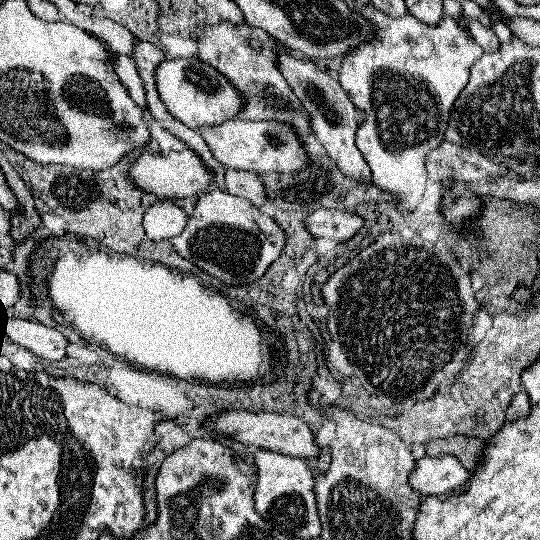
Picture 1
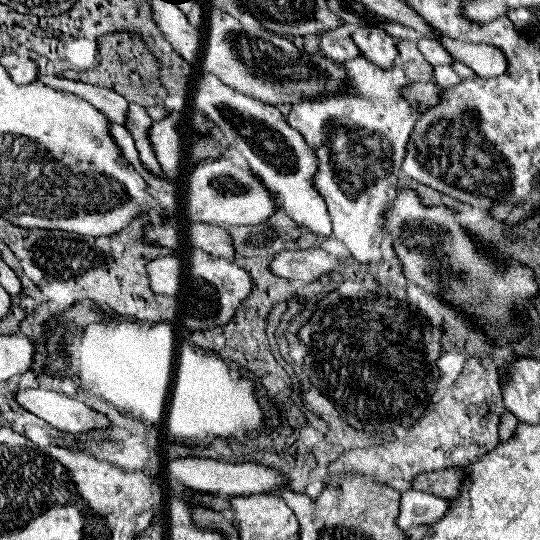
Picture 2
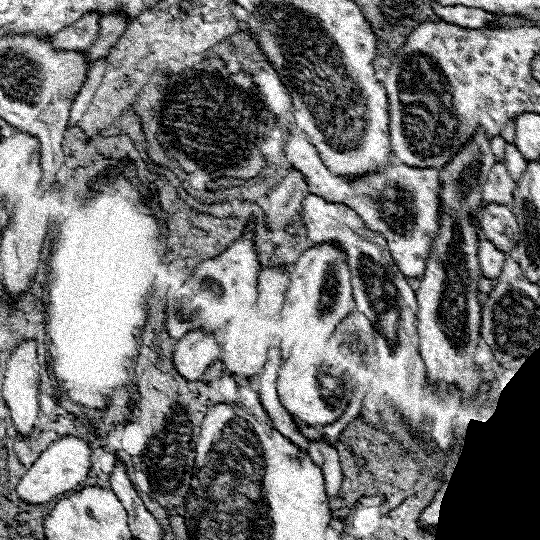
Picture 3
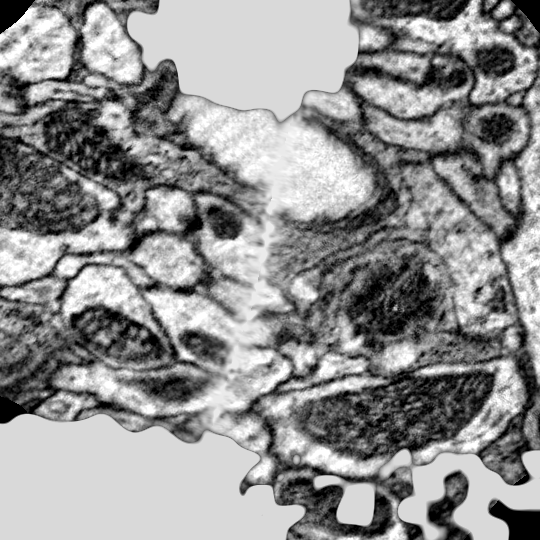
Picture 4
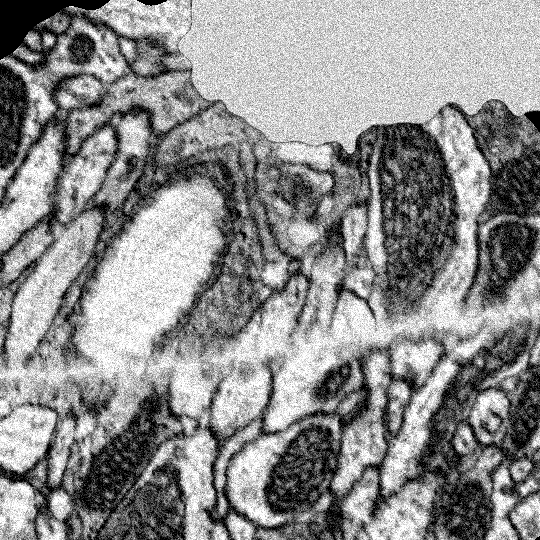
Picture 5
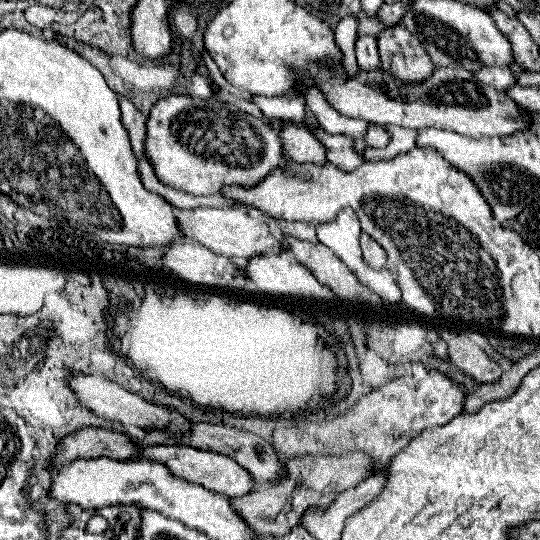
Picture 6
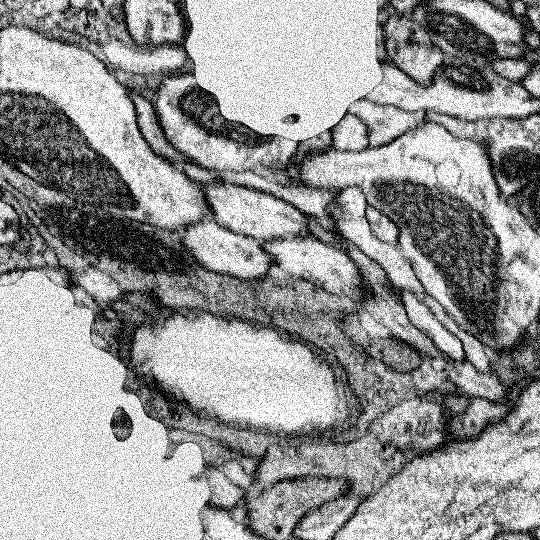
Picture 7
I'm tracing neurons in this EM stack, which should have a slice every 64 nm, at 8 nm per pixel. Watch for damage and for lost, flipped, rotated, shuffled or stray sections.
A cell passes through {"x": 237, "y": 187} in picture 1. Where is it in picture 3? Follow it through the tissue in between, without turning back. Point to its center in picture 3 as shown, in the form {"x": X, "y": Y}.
{"x": 272, "y": 283}

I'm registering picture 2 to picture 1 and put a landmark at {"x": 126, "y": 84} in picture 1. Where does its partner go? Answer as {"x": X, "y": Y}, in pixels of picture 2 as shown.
{"x": 107, "y": 146}

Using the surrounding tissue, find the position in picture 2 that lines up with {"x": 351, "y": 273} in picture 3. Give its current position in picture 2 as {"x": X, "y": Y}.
{"x": 272, "y": 171}

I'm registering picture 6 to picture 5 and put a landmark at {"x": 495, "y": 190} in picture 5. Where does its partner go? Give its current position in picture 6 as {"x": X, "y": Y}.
{"x": 528, "y": 240}

